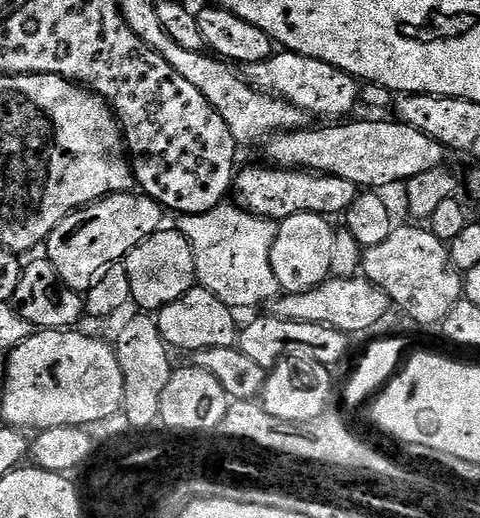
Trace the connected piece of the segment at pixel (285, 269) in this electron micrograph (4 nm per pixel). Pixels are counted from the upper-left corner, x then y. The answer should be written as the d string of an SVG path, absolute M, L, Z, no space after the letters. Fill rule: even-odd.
M296 213L278 223L276 241L272 241L272 273L285 294L304 293L331 278L335 224L325 215Z

